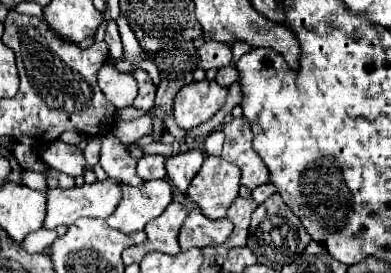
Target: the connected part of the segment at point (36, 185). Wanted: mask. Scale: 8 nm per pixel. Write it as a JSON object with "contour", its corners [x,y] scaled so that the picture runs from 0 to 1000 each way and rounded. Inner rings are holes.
{"contour":[[[56,619],[56,670],[82,685],[82,692],[97,692],[97,700],[123,700],[118,685],[118,648],[102,641],[97,626],[72,626],[72,619]]]}

